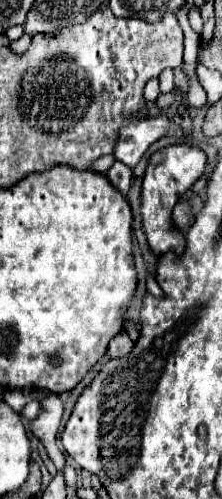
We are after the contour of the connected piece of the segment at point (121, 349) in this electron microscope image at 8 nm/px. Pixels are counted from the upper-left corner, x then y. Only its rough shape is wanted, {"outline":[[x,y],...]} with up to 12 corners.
{"outline":[[123,329],[111,339],[107,357],[125,357],[133,347]]}

